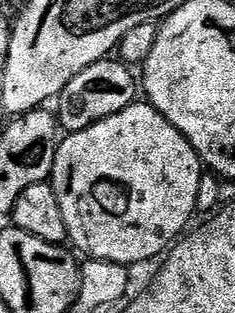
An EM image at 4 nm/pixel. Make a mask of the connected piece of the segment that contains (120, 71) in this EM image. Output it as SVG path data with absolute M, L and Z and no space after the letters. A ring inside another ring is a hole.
M107 58L88 66L88 70L80 70L68 86L59 94L56 101L56 115L63 133L69 134L88 130L101 120L120 114L140 96L140 84L132 73L131 65L122 63L118 58ZM58 107L58 108L57 108Z

